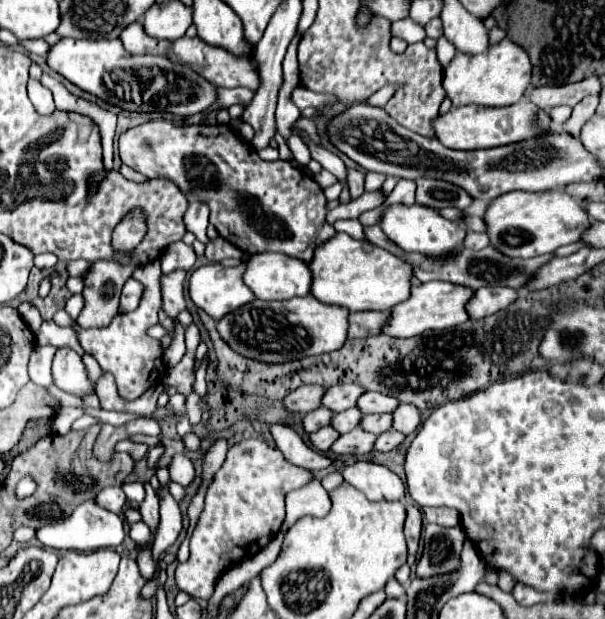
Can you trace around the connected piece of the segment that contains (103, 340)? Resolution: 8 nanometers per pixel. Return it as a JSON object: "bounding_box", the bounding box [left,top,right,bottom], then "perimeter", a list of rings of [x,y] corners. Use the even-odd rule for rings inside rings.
{"bounding_box":[78,261,166,399],"perimeter":[[[150,261],[134,271],[134,277],[144,285],[144,295],[140,299],[138,309],[130,313],[120,313],[112,319],[112,323],[104,329],[78,329],[78,339],[86,353],[90,353],[104,371],[112,373],[118,385],[118,395],[122,399],[138,399],[146,389],[160,383],[166,375],[166,365],[162,359],[162,345],[160,341],[146,335],[146,329],[158,323],[158,309],[162,307],[162,291],[160,291],[160,263]],[[154,371],[154,381],[152,381]]]}

